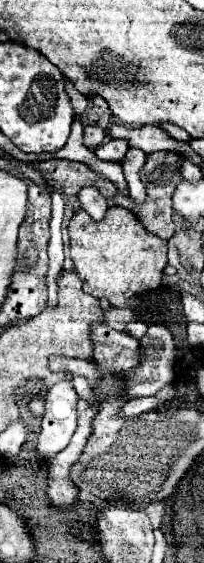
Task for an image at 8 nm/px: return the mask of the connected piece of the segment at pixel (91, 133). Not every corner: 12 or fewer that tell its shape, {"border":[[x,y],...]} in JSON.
{"border":[[98,123],[84,125],[82,143],[96,149],[106,139]]}

